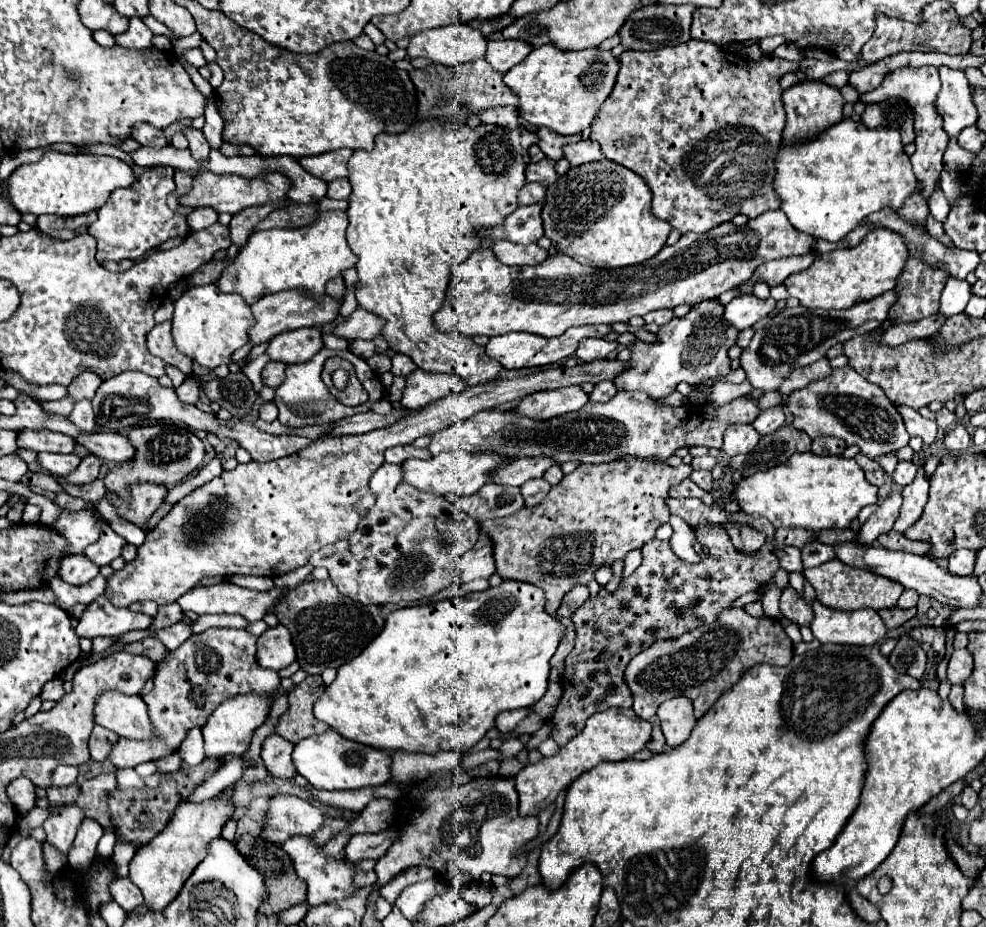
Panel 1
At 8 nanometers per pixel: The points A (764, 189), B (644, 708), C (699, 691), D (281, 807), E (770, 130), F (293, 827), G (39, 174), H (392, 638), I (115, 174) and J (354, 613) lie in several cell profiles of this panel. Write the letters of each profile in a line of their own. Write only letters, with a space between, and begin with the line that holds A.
A E
B C
D F
G I
H
J

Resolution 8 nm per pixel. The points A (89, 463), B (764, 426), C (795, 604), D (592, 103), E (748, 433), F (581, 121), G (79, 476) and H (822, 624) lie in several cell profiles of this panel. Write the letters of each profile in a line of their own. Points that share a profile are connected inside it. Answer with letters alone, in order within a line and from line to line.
A G
B
C
D F
E
H

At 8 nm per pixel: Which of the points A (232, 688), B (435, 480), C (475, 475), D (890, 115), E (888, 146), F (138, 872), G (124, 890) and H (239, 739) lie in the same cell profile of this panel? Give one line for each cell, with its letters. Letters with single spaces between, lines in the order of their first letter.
A
B C
D
E
F
G
H

